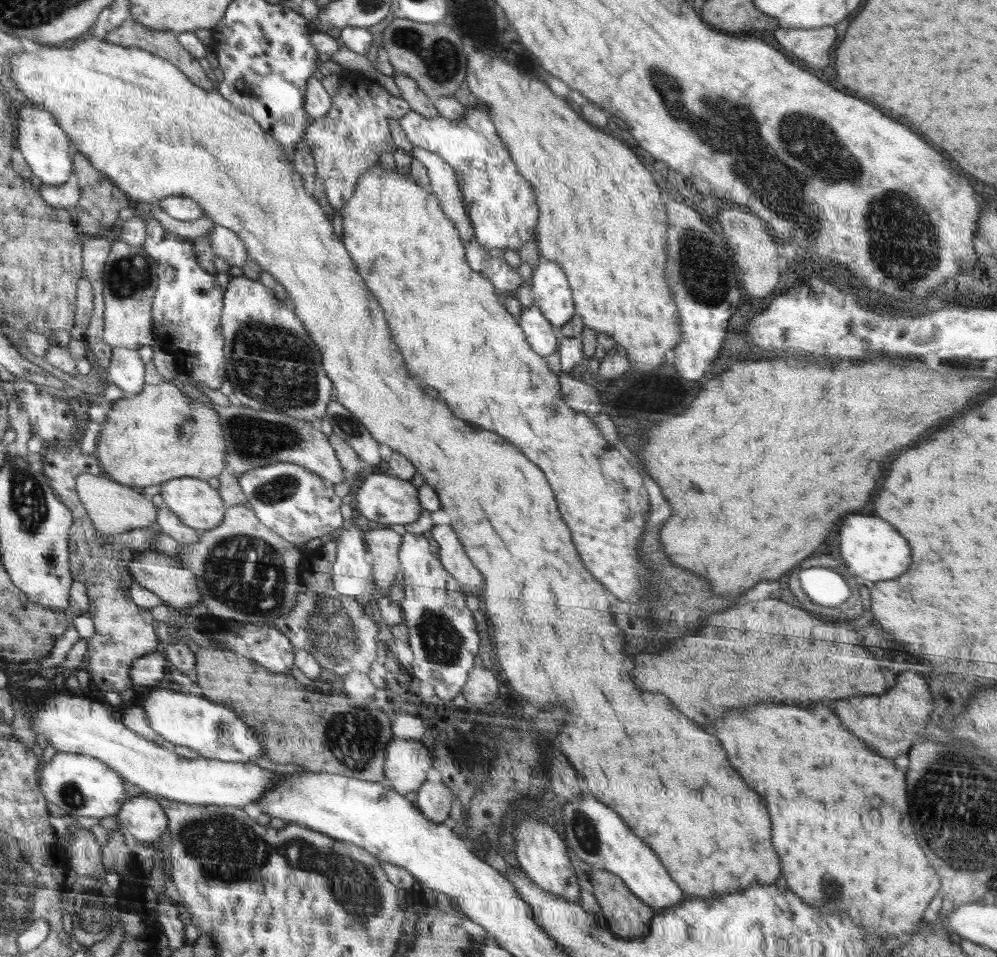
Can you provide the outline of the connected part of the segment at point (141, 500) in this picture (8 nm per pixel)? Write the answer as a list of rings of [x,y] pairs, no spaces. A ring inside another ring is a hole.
[[[90,473],[79,474],[76,480],[76,489],[80,495],[81,503],[89,513],[90,520],[93,521],[94,528],[102,534],[114,536],[134,528],[144,528],[152,525],[157,519],[158,508],[152,503],[150,497],[133,487],[117,483],[108,476],[96,476]]]

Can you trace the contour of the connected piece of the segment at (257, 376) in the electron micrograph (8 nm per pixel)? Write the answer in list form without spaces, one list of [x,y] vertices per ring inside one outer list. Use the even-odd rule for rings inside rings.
[[[246,275],[231,277],[224,292],[224,310],[222,310],[222,336],[224,336],[224,356],[226,376],[232,385],[232,398],[236,403],[254,410],[264,410],[268,414],[276,411],[290,418],[309,420],[324,418],[327,414],[332,392],[332,382],[322,370],[323,358],[317,344],[310,338],[309,331],[300,317],[294,314],[290,304],[282,304],[273,290],[266,288],[260,280]]]

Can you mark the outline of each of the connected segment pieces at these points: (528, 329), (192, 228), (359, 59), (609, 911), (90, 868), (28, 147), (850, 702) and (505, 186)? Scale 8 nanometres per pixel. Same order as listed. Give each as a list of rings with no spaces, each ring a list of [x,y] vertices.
[[[534,303],[522,308],[519,319],[526,336],[529,337],[529,343],[533,344],[536,352],[547,357],[550,354],[556,355],[559,340],[552,331],[553,324]]]
[[[153,203],[150,212],[151,219],[160,221],[160,225],[182,239],[193,240],[198,237],[207,237],[216,228],[216,225],[205,215],[197,220],[175,220],[163,212],[158,203]]]
[[[341,45],[340,50],[331,55],[331,60],[340,64],[344,72],[359,72],[380,83],[380,85],[388,90],[390,95],[401,97],[393,77],[378,72],[365,54],[358,54],[348,47]]]
[[[595,869],[591,872],[589,881],[594,888],[593,895],[601,906],[601,912],[606,918],[610,932],[623,939],[636,938],[638,935],[645,935],[648,932],[648,926],[654,920],[656,914],[653,908],[650,908],[650,905],[639,899],[628,888],[621,877],[604,869]]]
[[[81,827],[71,843],[71,863],[67,866],[69,873],[72,870],[73,874],[97,876],[105,880],[108,871],[102,862],[101,849],[91,831]]]
[[[25,103],[18,109],[18,151],[25,159],[33,176],[38,177],[43,185],[58,186],[65,184],[72,174],[71,154],[74,152],[68,142],[65,129],[52,118],[50,111],[34,103]]]
[[[916,672],[900,674],[896,686],[888,688],[888,692],[882,696],[854,696],[838,700],[834,704],[834,712],[838,714],[842,724],[850,732],[854,732],[854,736],[866,740],[866,744],[870,744],[870,748],[874,748],[880,756],[884,752],[886,758],[896,758],[910,750],[918,732],[926,726],[932,710],[934,698],[928,690],[926,680]]]
[[[479,103],[458,120],[439,114],[437,117],[425,117],[411,110],[399,120],[399,125],[413,145],[437,153],[457,173],[466,215],[482,248],[519,251],[534,238],[534,230],[539,223],[534,188],[518,174],[517,165],[497,132],[489,108]]]

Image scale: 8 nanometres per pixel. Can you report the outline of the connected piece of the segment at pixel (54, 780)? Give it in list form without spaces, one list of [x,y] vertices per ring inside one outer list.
[[[58,751],[50,762],[44,764],[38,789],[48,805],[58,806],[64,814],[100,819],[116,816],[126,802],[129,785],[121,774],[114,772],[105,761],[98,760],[98,757]]]

